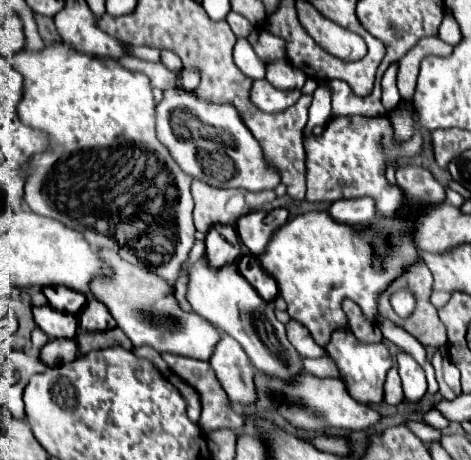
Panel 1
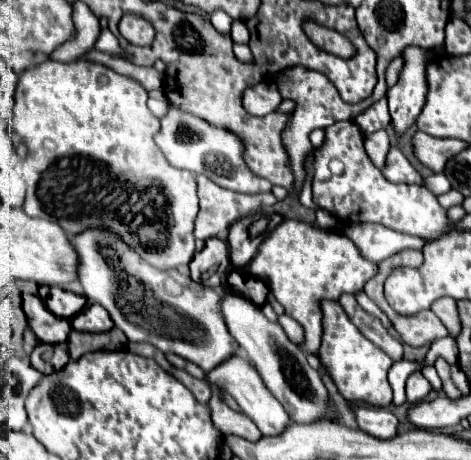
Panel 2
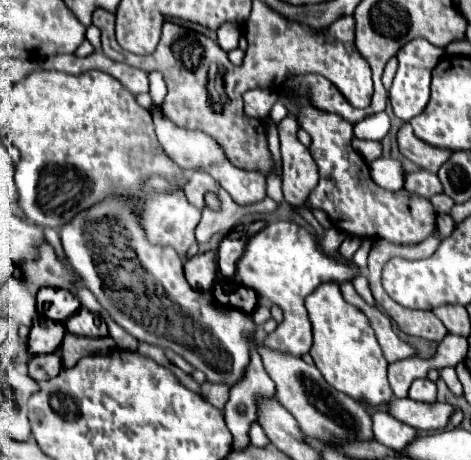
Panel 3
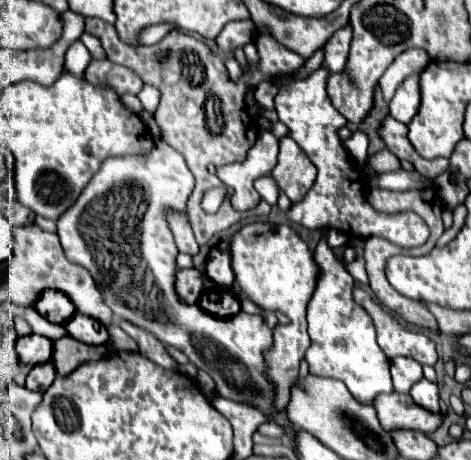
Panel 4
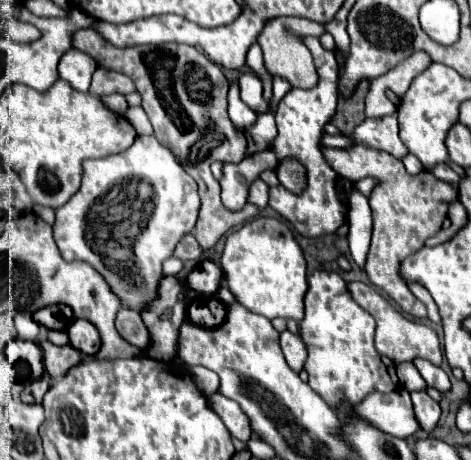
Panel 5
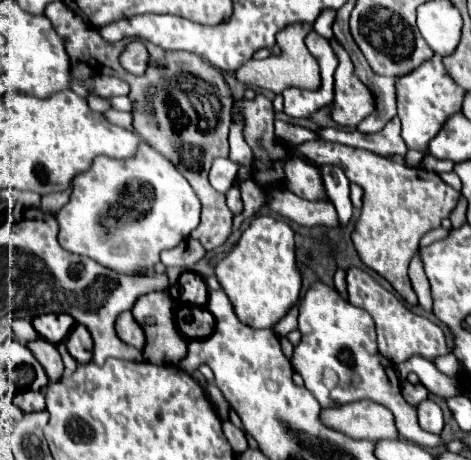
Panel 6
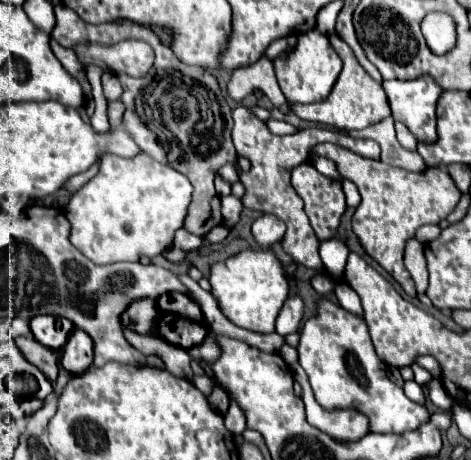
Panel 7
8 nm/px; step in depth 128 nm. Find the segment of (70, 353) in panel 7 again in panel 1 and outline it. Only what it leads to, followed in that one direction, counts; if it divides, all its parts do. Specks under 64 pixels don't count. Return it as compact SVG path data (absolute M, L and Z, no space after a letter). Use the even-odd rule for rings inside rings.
M90 300L82 312L78 314L78 326L82 330L94 332L94 330L106 330L106 328L114 328L116 322L112 320L108 308L104 308L104 304L100 304L98 300Z

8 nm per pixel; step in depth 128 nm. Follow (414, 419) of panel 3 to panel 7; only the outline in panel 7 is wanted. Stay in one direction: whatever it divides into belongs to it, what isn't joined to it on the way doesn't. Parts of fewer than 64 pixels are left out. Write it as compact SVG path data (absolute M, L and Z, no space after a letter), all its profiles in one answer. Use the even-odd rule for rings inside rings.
M298 364L292 366L292 374L302 386L306 420L310 426L316 426L324 434L332 436L334 440L342 440L342 442L352 442L352 440L358 440L360 436L368 434L368 418L362 412L356 412L356 410L324 410L316 402L314 392L308 384L308 378Z

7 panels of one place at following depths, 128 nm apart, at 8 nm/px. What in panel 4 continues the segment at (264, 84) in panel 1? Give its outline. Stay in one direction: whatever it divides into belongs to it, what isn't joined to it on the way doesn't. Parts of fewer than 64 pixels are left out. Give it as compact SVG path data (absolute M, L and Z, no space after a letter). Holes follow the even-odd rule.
M316 70L304 80L296 80L288 86L282 86L274 98L274 110L278 112L278 120L282 120L288 128L286 136L292 138L303 149L317 169L315 182L304 196L304 200L288 208L286 212L288 220L308 230L336 228L352 238L382 236L404 248L424 244L428 240L430 230L418 214L414 212L378 214L376 210L370 208L366 200L368 178L354 166L352 158L346 154L336 134L336 130L346 124L346 118L332 106L326 94L326 78L328 78L326 70L324 72Z

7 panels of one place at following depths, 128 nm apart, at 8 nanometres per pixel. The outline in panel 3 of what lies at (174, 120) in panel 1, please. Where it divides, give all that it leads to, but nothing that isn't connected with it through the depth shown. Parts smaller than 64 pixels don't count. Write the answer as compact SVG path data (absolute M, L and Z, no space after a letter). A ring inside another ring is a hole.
M152 112L152 120L154 120L154 128L156 128L156 136L160 146L164 148L164 152L180 166L180 168L204 168L204 172L208 172L224 190L228 190L228 194L232 196L232 200L240 206L246 204L254 204L260 202L266 196L266 178L260 172L254 170L240 170L236 166L232 166L224 152L220 152L220 148L216 146L216 142L210 136L204 136L204 132L196 132L196 130L184 130L178 128L176 124L172 124L162 112Z

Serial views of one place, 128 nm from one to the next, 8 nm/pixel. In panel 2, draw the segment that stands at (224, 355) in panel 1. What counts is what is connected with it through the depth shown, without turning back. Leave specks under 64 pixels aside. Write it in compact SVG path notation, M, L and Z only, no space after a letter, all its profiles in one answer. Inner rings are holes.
M240 354L232 356L224 364L220 364L214 372L206 374L206 380L210 384L220 384L220 388L230 392L234 396L234 400L238 402L240 410L254 420L254 424L258 426L262 436L278 436L290 424L288 414L284 412L284 406L272 396L272 392L268 392L266 384L260 380L260 374L250 366L250 362L244 356L240 356Z

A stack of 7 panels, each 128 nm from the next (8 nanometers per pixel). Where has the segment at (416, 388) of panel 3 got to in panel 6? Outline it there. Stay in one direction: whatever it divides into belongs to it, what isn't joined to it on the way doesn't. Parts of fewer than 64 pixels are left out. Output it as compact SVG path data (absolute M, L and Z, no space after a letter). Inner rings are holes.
M424 400L422 404L418 404L418 416L420 416L420 428L432 434L440 434L444 427L443 412L432 400Z

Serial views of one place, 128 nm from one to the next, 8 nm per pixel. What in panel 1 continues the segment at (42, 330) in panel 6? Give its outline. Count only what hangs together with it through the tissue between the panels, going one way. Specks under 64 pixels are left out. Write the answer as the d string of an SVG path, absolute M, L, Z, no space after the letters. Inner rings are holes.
M48 286L42 290L44 296L48 298L48 304L54 310L68 312L68 314L78 314L82 306L86 304L86 296L80 292L74 292L70 288L60 288L60 286Z

